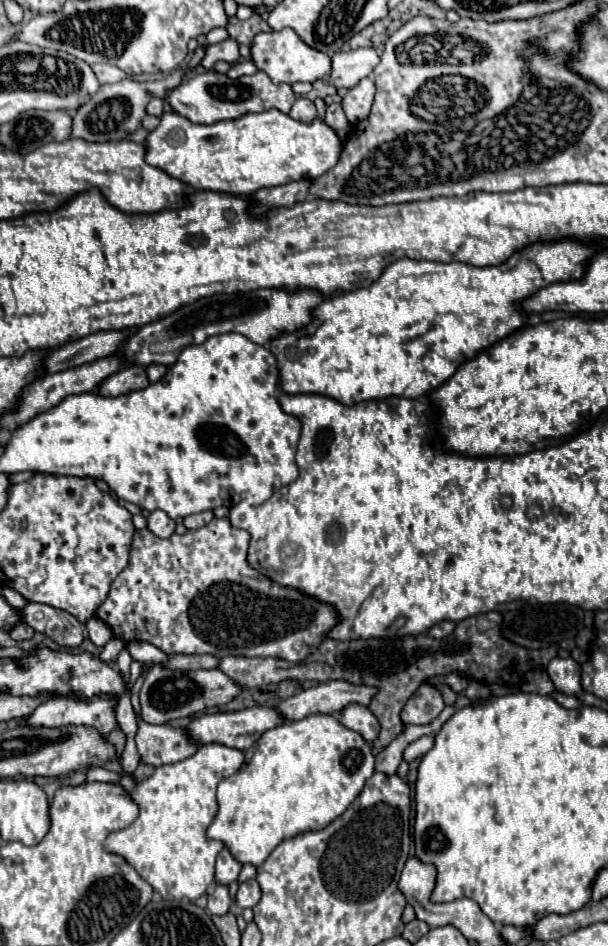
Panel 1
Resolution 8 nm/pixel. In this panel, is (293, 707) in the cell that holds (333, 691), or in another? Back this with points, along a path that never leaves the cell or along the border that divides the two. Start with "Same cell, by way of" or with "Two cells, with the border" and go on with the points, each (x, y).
Same cell, by way of (311, 693)

